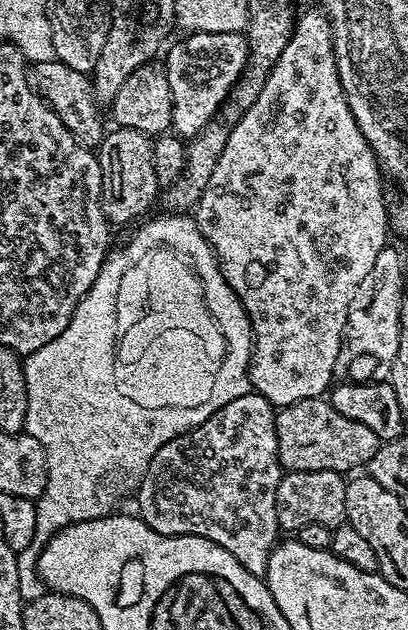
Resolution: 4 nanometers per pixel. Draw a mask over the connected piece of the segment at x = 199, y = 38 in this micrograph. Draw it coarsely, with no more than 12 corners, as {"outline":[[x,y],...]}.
{"outline":[[186,33],[164,51],[172,133],[218,117],[249,65],[244,33]]}

